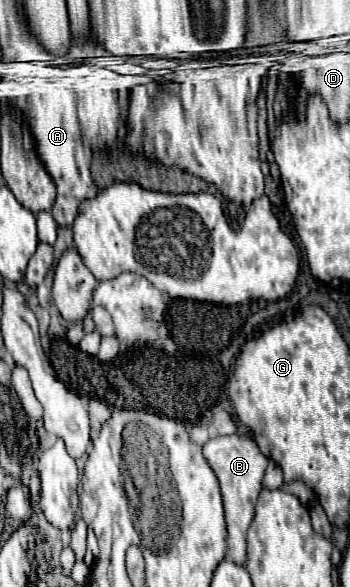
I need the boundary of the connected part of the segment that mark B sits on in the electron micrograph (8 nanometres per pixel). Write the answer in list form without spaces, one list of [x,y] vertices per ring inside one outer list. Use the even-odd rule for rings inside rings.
[[[241,434],[211,438],[203,446],[203,454],[205,454],[209,466],[213,468],[213,472],[219,478],[219,484],[221,484],[225,522],[227,522],[227,556],[237,564],[245,564],[245,538],[247,538],[249,524],[253,520],[257,496],[263,488],[261,482],[263,482],[263,474],[265,474],[269,460],[259,450],[259,446],[255,444],[253,438],[241,436]]]

